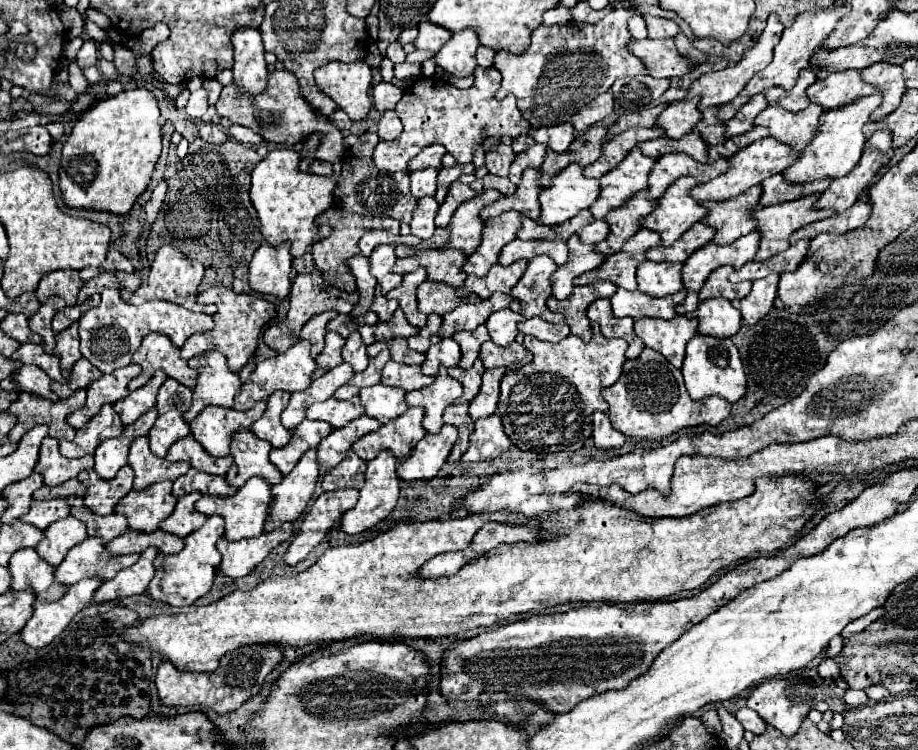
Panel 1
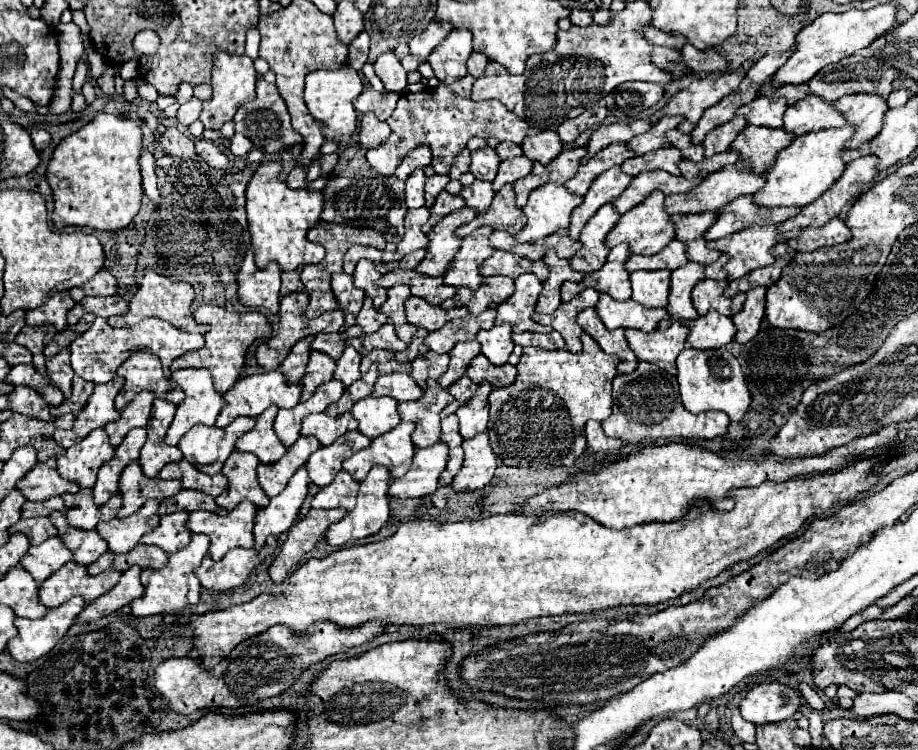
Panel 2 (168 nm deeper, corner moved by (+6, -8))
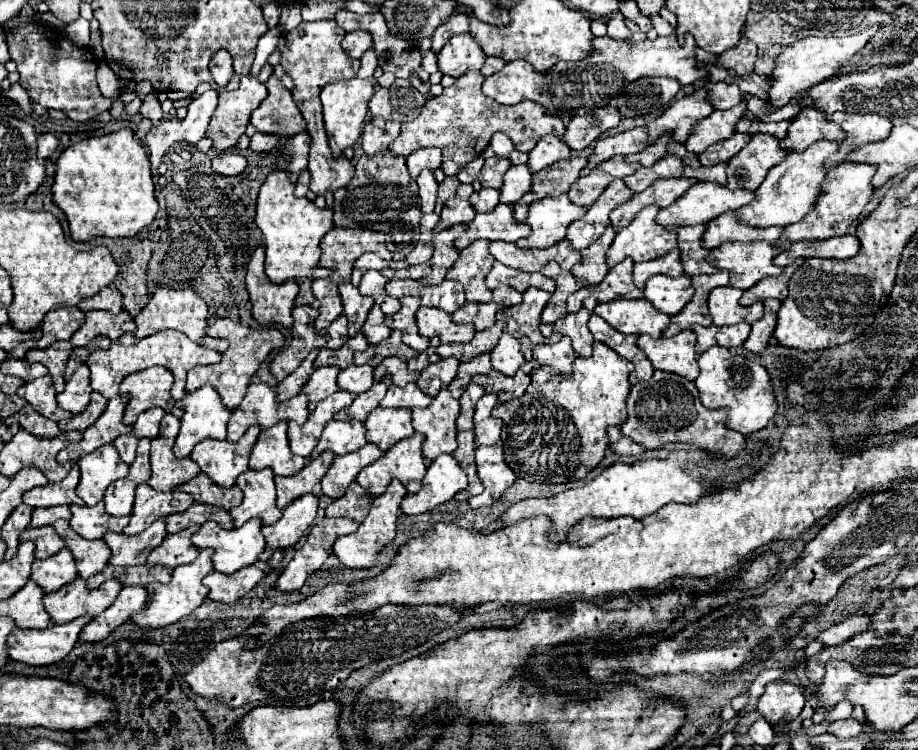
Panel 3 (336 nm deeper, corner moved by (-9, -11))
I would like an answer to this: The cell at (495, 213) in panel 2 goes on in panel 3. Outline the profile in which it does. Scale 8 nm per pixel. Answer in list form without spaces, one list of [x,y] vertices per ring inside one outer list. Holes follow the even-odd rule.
[[[497,204],[493,212],[477,214],[475,220],[467,226],[467,232],[455,242],[457,250],[463,250],[475,240],[503,240],[503,242],[517,242],[519,238],[525,238],[531,234],[531,228],[527,224],[517,224],[513,220],[513,206]]]

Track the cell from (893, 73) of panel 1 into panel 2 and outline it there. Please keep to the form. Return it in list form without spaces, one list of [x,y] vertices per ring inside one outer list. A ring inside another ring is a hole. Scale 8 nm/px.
[[[860,93],[844,95],[844,99],[836,101],[836,109],[846,117],[850,125],[856,127],[850,143],[846,143],[848,149],[856,149],[880,133],[888,105],[882,95]]]

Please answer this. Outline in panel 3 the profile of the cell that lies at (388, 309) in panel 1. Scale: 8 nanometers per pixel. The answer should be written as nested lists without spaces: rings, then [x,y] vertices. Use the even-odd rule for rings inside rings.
[[[375,304],[375,306],[371,308],[371,312],[369,312],[363,328],[361,328],[363,336],[367,338],[367,344],[379,344],[379,342],[383,342],[385,338],[389,338],[391,330],[383,324],[383,320],[385,320],[385,314],[383,314],[381,308]]]

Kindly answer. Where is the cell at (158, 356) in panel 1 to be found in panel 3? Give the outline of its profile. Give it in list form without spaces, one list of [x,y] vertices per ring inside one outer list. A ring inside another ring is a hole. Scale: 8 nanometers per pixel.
[[[161,366],[129,374],[119,386],[119,392],[129,396],[123,424],[131,426],[141,412],[153,406],[163,408],[167,414],[181,416],[181,410],[175,406],[175,400],[169,394],[171,386],[173,386],[173,376],[169,374],[167,368]]]

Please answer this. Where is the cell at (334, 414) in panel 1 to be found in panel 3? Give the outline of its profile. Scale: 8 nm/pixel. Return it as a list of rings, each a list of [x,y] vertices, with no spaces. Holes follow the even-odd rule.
[[[331,420],[321,438],[319,438],[319,444],[313,448],[311,458],[317,458],[319,454],[323,452],[333,452],[333,454],[349,454],[349,452],[355,452],[359,448],[363,448],[367,444],[365,440],[365,426],[363,422],[339,422],[339,420]]]

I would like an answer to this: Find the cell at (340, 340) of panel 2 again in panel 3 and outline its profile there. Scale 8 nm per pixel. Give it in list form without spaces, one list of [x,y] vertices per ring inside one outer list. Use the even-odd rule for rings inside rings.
[[[345,346],[337,348],[337,350],[321,350],[317,360],[315,360],[315,368],[321,366],[335,366],[335,368],[347,368],[353,364],[353,352]]]

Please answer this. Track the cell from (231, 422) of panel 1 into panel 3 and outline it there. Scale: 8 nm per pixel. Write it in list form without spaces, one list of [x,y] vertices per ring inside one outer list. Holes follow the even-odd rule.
[[[251,426],[239,442],[227,440],[205,440],[199,442],[193,452],[191,460],[199,464],[201,472],[207,474],[215,484],[223,488],[231,488],[241,472],[247,470],[251,448],[257,442],[261,428]]]

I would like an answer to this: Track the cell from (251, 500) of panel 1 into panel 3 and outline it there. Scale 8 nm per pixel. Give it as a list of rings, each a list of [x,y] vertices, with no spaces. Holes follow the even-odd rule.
[[[255,518],[233,530],[223,530],[215,522],[205,522],[199,532],[191,536],[191,542],[199,550],[213,548],[213,568],[223,574],[233,574],[245,566],[251,566],[265,550],[261,522]]]

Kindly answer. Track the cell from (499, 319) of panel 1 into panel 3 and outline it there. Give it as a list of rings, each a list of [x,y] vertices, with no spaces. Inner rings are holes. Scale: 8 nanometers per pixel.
[[[503,334],[499,344],[491,350],[493,370],[497,370],[505,376],[513,376],[523,362],[525,362],[525,358],[519,350],[519,340],[511,334]]]

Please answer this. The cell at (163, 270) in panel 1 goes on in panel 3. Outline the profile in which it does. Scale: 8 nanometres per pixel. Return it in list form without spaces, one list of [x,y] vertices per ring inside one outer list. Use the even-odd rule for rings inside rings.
[[[159,288],[151,302],[137,314],[135,318],[135,326],[137,330],[131,332],[131,334],[125,334],[121,338],[121,342],[125,346],[131,346],[135,342],[139,342],[141,338],[147,338],[155,332],[161,332],[161,330],[177,330],[177,332],[183,332],[187,338],[191,338],[193,342],[201,344],[201,346],[207,346],[207,348],[213,348],[217,350],[219,354],[223,354],[227,350],[227,340],[219,340],[219,338],[209,338],[205,334],[205,328],[207,328],[207,304],[193,292],[193,290],[173,290],[173,288]]]

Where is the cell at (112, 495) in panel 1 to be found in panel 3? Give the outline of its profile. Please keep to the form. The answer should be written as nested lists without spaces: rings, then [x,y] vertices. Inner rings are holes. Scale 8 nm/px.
[[[99,502],[97,506],[71,506],[73,518],[69,520],[69,526],[85,540],[97,540],[103,538],[105,532],[123,532],[123,528],[129,524],[127,516],[115,518],[105,512],[105,504]]]

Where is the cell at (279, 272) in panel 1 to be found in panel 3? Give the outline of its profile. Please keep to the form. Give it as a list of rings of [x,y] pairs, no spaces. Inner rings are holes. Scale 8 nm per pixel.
[[[259,246],[251,256],[245,276],[245,286],[249,290],[251,300],[251,314],[261,326],[281,324],[285,328],[291,328],[293,324],[291,310],[299,286],[295,282],[285,284],[269,282],[263,270],[263,262],[265,262],[265,248]]]

